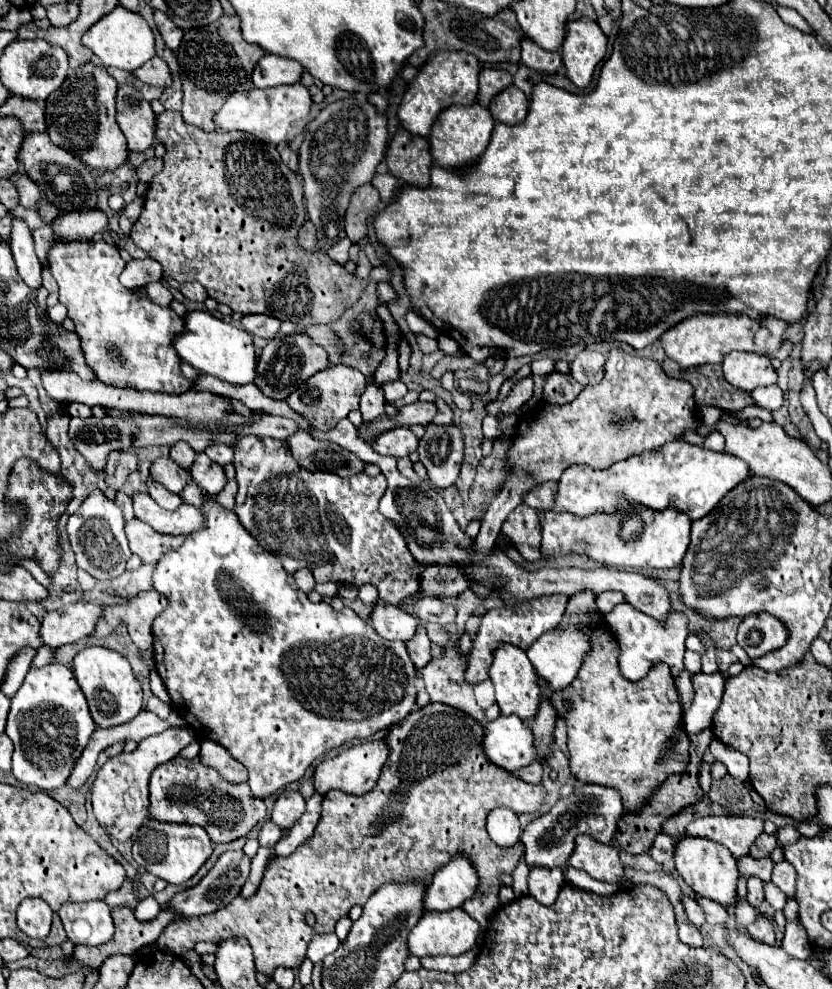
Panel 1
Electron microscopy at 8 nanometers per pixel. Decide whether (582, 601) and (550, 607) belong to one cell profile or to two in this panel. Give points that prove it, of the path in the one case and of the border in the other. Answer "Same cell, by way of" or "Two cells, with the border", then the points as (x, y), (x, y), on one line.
Two cells, with the border (525, 649), (528, 649), (542, 634), (545, 634), (545, 631), (553, 630), (562, 622), (570, 597)

